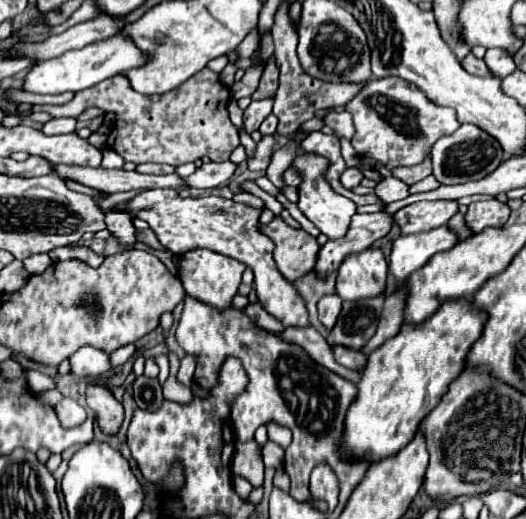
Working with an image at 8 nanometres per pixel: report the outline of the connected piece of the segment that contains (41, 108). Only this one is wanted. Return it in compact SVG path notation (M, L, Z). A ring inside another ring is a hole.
M208 68L194 74L176 90L160 96L144 96L132 90L128 78L108 78L88 90L82 90L64 105L33 105L32 112L46 112L54 118L77 118L89 107L104 108L116 114L116 122L108 134L108 146L126 162L146 164L186 164L208 156L212 162L226 162L232 150L240 144L238 130L228 118L230 88L218 80L220 76Z

